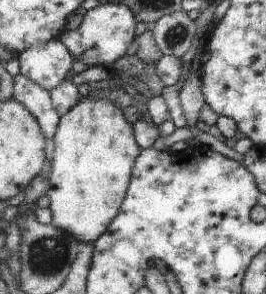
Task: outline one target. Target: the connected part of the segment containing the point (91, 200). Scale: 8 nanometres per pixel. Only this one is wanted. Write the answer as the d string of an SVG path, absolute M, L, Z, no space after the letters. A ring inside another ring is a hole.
M86 89L85 93L79 106L73 108L73 112L69 112L67 116L62 116L58 124L59 128L54 138L54 166L48 193L55 226L79 238L79 242L84 245L95 244L99 238L107 234L109 227L122 213L129 187L132 185L137 158L141 156L135 126L125 116L125 109L109 100L105 91L96 93Z

